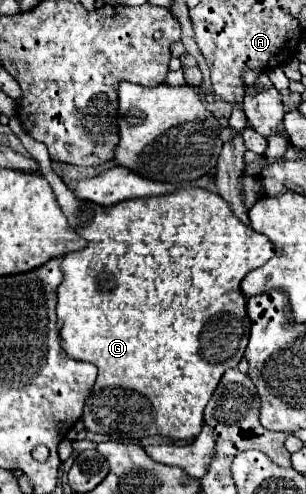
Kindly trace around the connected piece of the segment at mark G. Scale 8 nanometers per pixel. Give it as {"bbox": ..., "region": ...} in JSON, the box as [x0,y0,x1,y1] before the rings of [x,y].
{"bbox":[42,169,276,439],"region":[[[52,169],[42,171],[42,175],[50,181],[54,193],[56,193],[56,199],[58,199],[68,223],[72,225],[72,229],[88,241],[88,245],[82,251],[68,253],[62,257],[64,281],[58,287],[58,307],[56,307],[56,313],[60,319],[62,349],[72,359],[90,361],[98,367],[96,383],[92,387],[92,393],[88,395],[88,401],[86,401],[84,413],[82,413],[82,421],[84,421],[86,429],[94,431],[94,433],[112,435],[118,439],[142,439],[148,435],[166,435],[170,439],[194,439],[194,437],[198,437],[198,433],[202,431],[202,423],[204,423],[202,411],[206,407],[206,401],[212,397],[212,393],[214,393],[220,377],[226,373],[226,369],[236,367],[240,363],[240,359],[244,357],[246,345],[248,345],[250,317],[246,313],[246,297],[240,291],[240,281],[244,279],[244,275],[262,267],[264,263],[268,263],[276,255],[274,245],[270,243],[270,239],[266,235],[256,233],[250,225],[244,225],[234,215],[228,201],[224,201],[218,193],[202,189],[202,187],[178,187],[176,191],[166,193],[166,195],[126,199],[126,201],[120,201],[112,207],[100,207],[96,203],[74,199],[72,193],[62,183],[62,179]]]}

